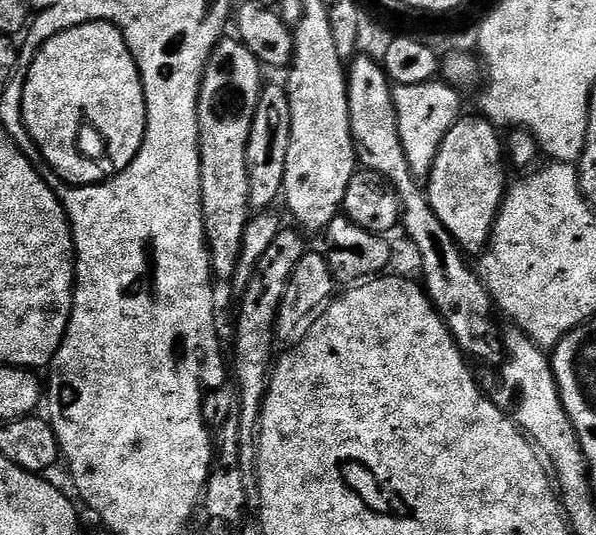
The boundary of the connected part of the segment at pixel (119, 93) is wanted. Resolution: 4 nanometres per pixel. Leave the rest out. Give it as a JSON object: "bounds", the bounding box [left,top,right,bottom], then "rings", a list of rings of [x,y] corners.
{"bounds":[22,22,147,185],"rings":[[[86,22],[46,41],[25,78],[22,115],[33,142],[65,185],[98,185],[126,170],[146,138],[147,104],[138,65],[118,27],[110,22]]]}

